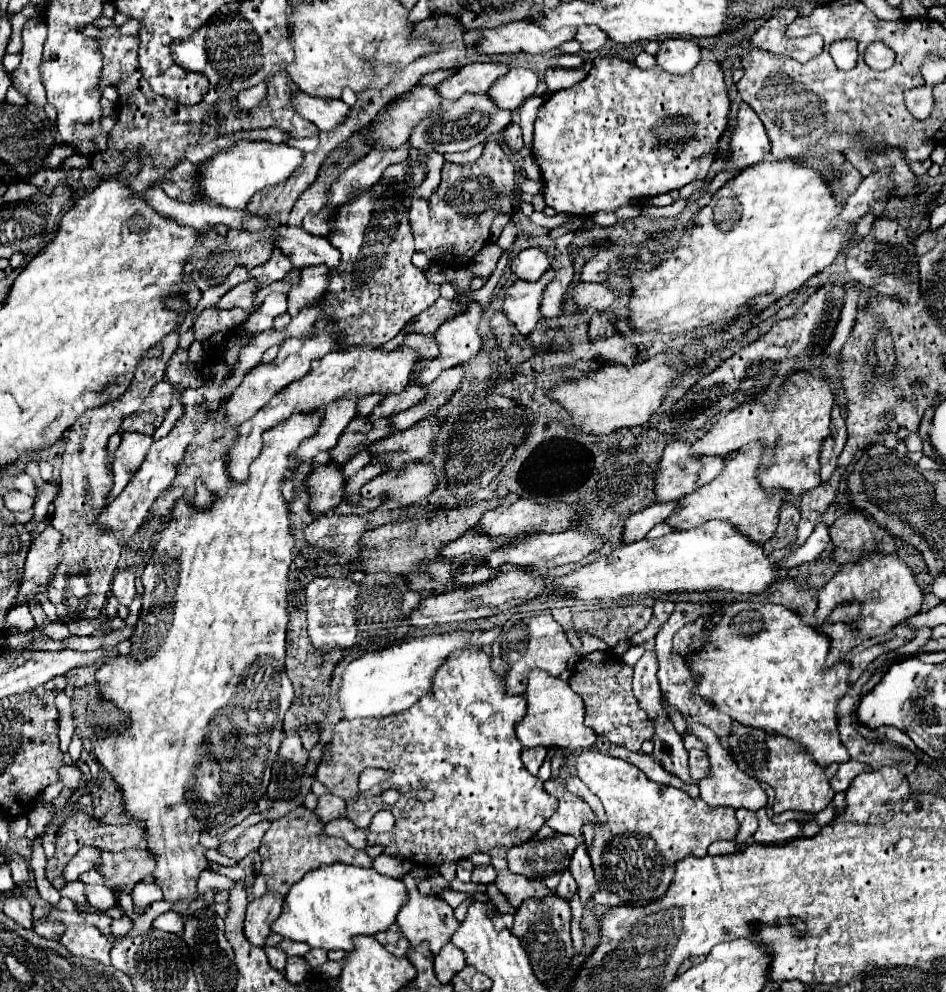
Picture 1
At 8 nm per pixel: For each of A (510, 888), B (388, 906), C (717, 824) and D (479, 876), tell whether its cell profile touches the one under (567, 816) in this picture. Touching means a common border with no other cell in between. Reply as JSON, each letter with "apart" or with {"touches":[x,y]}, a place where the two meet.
{"A":"apart","B":"apart","C":{"touches":[584,826]},"D":"apart"}

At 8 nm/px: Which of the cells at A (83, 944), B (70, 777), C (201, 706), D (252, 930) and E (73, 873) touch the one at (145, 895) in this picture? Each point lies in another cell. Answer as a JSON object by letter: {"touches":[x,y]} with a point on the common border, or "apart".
{"A":"apart","B":"apart","C":{"touches":[159,888]},"D":"apart","E":"apart"}

